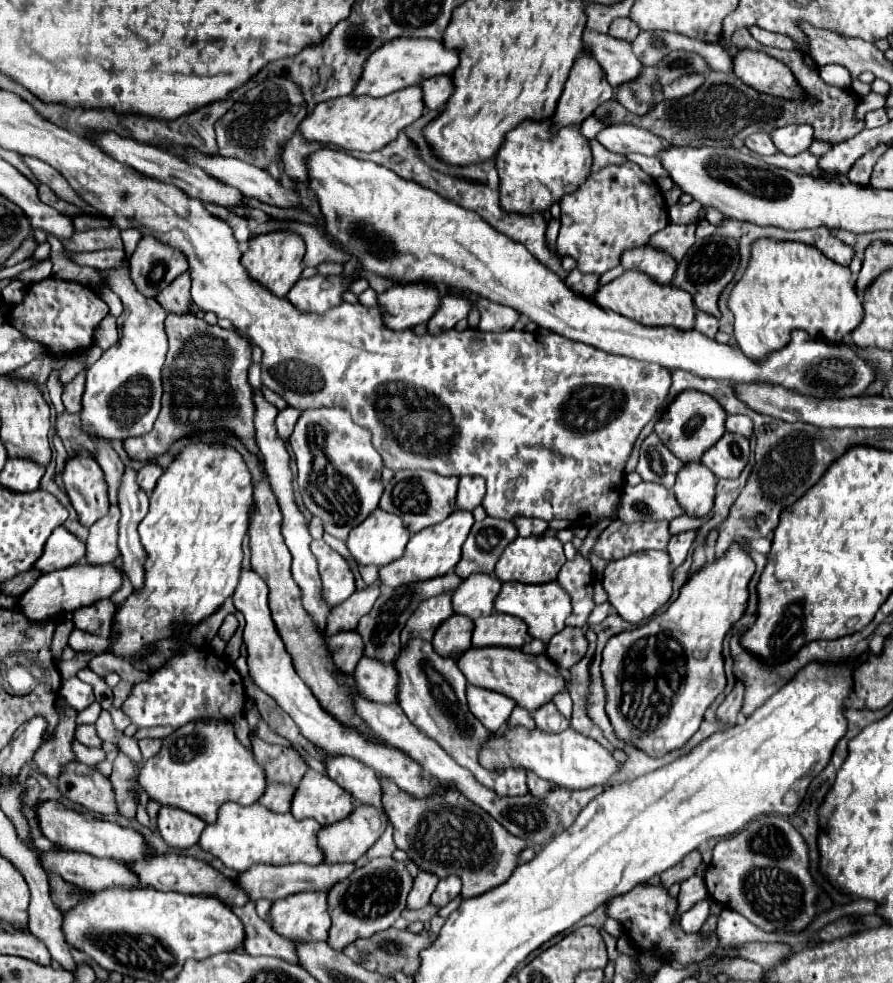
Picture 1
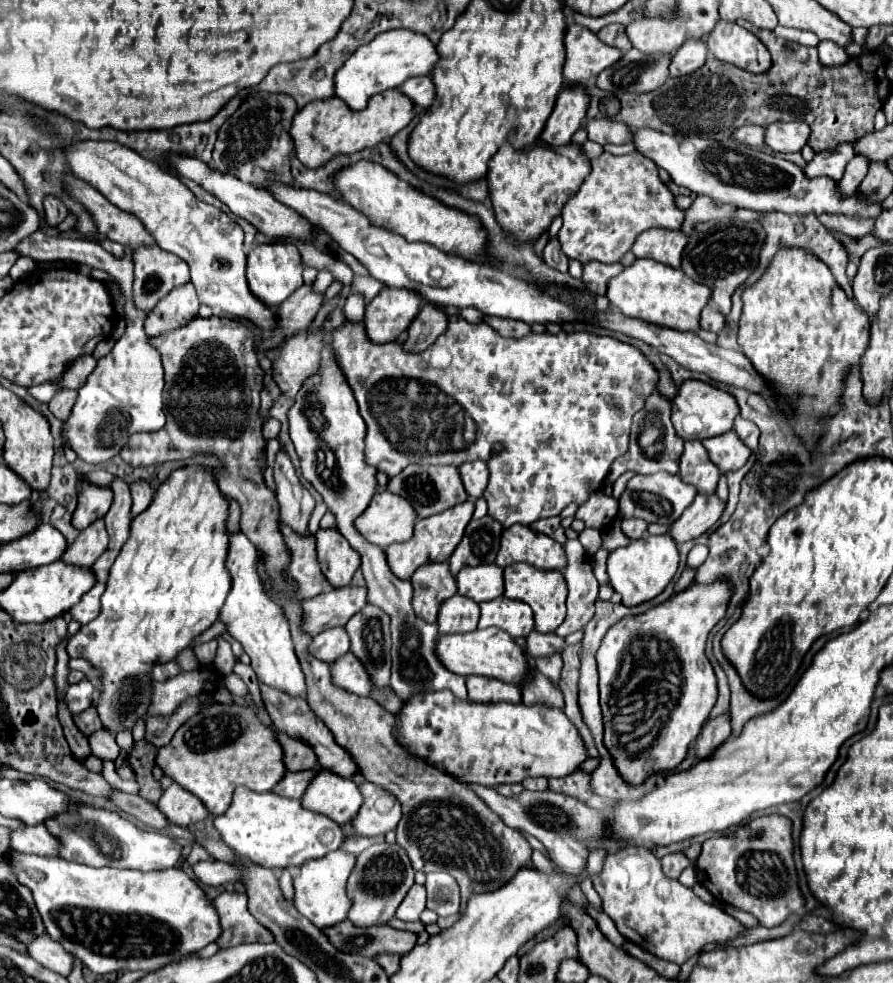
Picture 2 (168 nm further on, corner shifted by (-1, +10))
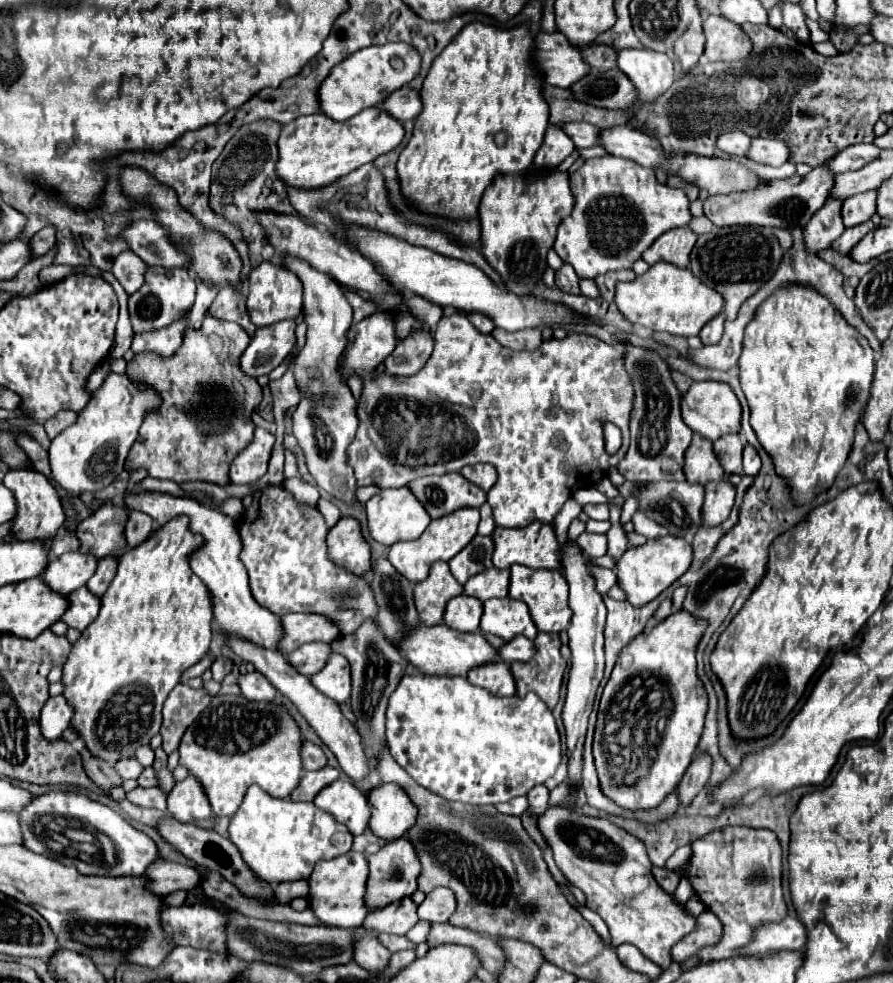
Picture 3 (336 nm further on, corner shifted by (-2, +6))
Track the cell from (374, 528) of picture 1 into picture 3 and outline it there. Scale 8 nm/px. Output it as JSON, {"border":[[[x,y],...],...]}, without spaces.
{"border":[[[407,487],[383,489],[375,497],[371,497],[365,507],[367,507],[369,531],[371,531],[373,539],[387,545],[387,547],[397,543],[397,541],[417,539],[427,529],[427,525],[431,523],[431,517],[425,511],[425,507],[421,505],[421,501],[417,497],[413,497],[411,489],[407,489]]]}

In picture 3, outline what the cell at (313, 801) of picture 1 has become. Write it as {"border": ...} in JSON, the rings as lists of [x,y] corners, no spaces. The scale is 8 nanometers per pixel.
{"border":[[[345,775],[323,788],[313,802],[316,807],[347,825],[353,835],[361,835],[369,827],[369,801]]]}

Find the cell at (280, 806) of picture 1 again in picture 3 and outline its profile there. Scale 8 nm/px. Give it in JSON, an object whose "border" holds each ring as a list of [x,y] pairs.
{"border":[[[325,767],[325,769],[319,769],[319,771],[311,771],[311,773],[305,773],[299,787],[291,793],[291,799],[293,801],[313,801],[315,795],[331,785],[333,781],[337,781],[341,777],[341,771],[335,769],[335,767]]]}

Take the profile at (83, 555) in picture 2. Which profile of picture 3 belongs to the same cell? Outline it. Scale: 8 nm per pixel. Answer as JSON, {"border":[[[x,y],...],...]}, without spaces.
{"border":[[[79,551],[53,557],[47,565],[47,573],[41,575],[45,585],[59,595],[69,595],[73,589],[83,587],[97,569],[97,559]]]}

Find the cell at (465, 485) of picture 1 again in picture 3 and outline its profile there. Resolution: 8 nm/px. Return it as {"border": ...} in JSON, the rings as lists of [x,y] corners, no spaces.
{"border":[[[491,463],[467,465],[461,469],[461,475],[485,491],[489,491],[497,481],[497,469]]]}

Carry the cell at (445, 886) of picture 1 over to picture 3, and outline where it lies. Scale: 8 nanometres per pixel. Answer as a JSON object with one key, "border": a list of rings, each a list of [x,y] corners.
{"border":[[[437,887],[419,905],[417,915],[419,915],[419,919],[431,921],[431,923],[435,923],[435,921],[437,923],[445,923],[453,915],[455,905],[457,903],[455,903],[453,891],[451,889],[445,889],[445,887]]]}

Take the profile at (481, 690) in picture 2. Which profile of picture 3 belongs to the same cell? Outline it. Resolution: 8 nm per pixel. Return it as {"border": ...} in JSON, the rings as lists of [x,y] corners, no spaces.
{"border":[[[501,659],[489,661],[489,665],[479,665],[477,669],[471,669],[467,673],[467,679],[471,685],[483,687],[493,695],[501,695],[501,697],[515,695],[515,681],[511,675],[511,667]]]}

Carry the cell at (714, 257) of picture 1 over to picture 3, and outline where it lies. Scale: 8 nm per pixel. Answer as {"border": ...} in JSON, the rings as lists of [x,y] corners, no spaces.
{"border":[[[751,225],[713,227],[711,233],[699,235],[691,253],[689,269],[701,277],[705,285],[717,289],[725,297],[725,315],[727,319],[735,319],[743,301],[755,295],[759,287],[775,275],[783,255],[785,251],[781,249],[773,229]]]}

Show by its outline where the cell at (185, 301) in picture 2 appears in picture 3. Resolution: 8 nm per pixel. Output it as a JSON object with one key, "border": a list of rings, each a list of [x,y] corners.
{"border":[[[187,317],[177,321],[177,325],[169,325],[165,329],[157,329],[153,333],[137,333],[133,337],[131,351],[137,353],[155,353],[159,357],[171,357],[183,343],[183,333],[187,327]]]}

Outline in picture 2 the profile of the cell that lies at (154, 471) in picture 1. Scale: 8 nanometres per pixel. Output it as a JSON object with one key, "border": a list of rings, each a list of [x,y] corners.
{"border":[[[136,479],[132,485],[130,485],[130,491],[132,491],[132,515],[136,517],[138,513],[142,513],[150,501],[152,501],[152,495],[154,495],[154,489],[152,485],[146,481],[146,479]]]}

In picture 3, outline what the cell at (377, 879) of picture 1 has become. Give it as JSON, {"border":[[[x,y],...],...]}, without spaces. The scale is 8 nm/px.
{"border":[[[399,837],[389,843],[385,843],[375,855],[369,855],[369,881],[367,881],[367,905],[369,911],[377,907],[389,905],[389,901],[397,901],[403,897],[411,897],[417,891],[417,877],[421,873],[421,863],[417,857],[415,847],[411,845],[409,839]]]}

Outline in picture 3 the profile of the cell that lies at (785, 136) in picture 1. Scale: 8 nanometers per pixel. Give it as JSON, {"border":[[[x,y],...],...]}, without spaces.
{"border":[[[753,139],[747,157],[755,163],[763,163],[763,165],[771,165],[771,167],[779,167],[783,163],[787,163],[789,159],[789,149],[785,149],[785,145],[781,145],[781,141],[769,141],[769,139]]]}

